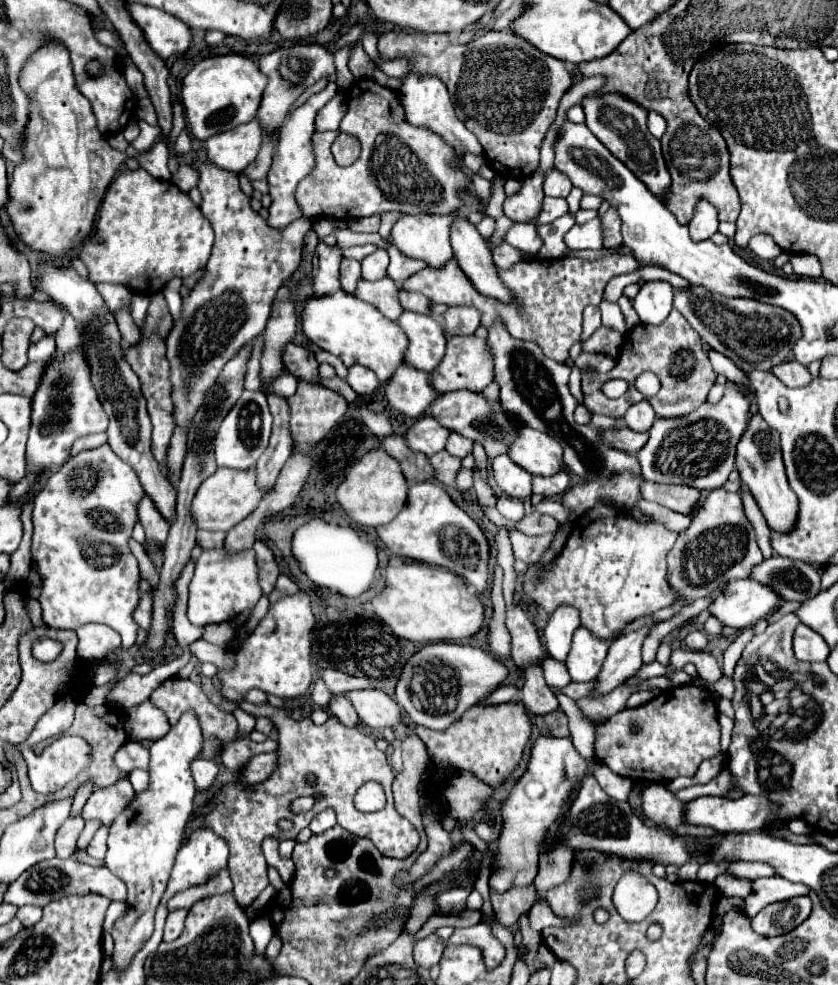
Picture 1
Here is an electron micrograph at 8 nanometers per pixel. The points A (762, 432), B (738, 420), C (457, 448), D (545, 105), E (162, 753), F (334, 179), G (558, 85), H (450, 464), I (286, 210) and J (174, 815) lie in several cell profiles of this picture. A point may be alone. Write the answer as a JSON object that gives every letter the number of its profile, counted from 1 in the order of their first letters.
{"A":1,"B":2,"C":3,"D":4,"E":5,"F":6,"G":4,"H":7,"I":8,"J":5}

